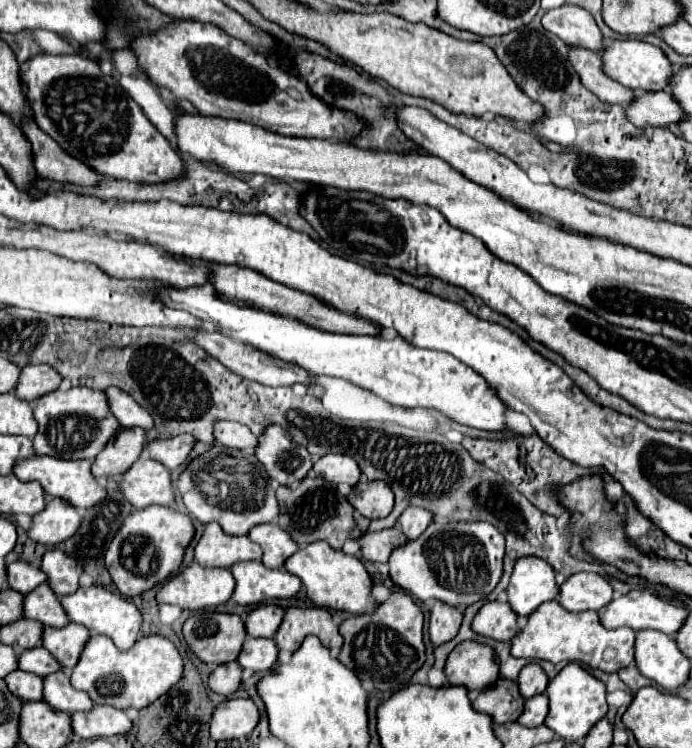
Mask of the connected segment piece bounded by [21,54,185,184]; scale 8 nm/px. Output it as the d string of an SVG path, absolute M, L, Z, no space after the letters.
M39 54L31 58L25 66L21 66L21 80L27 84L27 100L29 106L33 108L35 124L77 160L89 164L91 168L97 168L99 172L115 180L139 184L161 184L185 176L185 164L177 156L177 152L147 120L143 110L119 88L117 80L99 70L97 62L75 54L61 54L61 56Z

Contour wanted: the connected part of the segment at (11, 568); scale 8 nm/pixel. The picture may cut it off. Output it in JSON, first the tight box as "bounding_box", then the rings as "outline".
{"bounding_box":[7,562,45,594],"outline":[[[11,562],[7,564],[7,582],[9,582],[9,588],[21,594],[27,594],[37,584],[45,582],[45,574],[39,568],[29,566],[27,562]]]}

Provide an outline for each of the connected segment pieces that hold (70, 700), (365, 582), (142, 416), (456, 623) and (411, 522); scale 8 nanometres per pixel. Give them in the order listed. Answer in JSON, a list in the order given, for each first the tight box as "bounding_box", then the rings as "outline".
[{"bounding_box":[43,670,93,714],"outline":[[[61,670],[43,678],[43,696],[45,696],[47,704],[51,704],[57,710],[69,712],[69,714],[77,712],[77,710],[83,712],[87,708],[93,708],[91,698],[85,692],[75,690],[69,684],[69,678],[65,676],[65,672],[61,672]]]},{"bounding_box":[285,540,375,614],"outline":[[[317,540],[307,544],[305,548],[297,550],[293,556],[285,560],[285,570],[301,578],[307,598],[315,606],[333,608],[333,610],[347,610],[351,614],[365,614],[373,612],[375,602],[369,596],[371,590],[371,576],[365,570],[363,562],[355,556],[343,554],[341,550],[329,548],[329,544]]]},{"bounding_box":[105,386,153,430],"outline":[[[109,386],[105,390],[105,396],[107,396],[107,402],[109,402],[109,410],[119,420],[119,424],[129,426],[129,428],[139,426],[139,428],[145,428],[145,430],[153,428],[153,420],[147,414],[147,410],[141,408],[127,392],[123,392],[117,386]]]},{"bounding_box":[429,600,463,644],"outline":[[[437,600],[431,606],[429,612],[431,612],[431,618],[429,618],[429,638],[431,638],[431,642],[443,644],[443,642],[451,640],[461,626],[461,618],[463,618],[461,610]]]},{"bounding_box":[397,506,431,540],"outline":[[[407,506],[403,514],[397,518],[397,526],[409,540],[417,538],[427,528],[429,522],[431,522],[431,512],[417,506]]]}]

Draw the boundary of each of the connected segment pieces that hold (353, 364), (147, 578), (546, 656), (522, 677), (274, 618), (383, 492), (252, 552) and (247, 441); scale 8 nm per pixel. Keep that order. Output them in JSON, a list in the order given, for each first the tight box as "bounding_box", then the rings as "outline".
[{"bounding_box":[157,284,505,430],"outline":[[[211,284],[187,286],[187,288],[159,288],[157,300],[169,308],[185,310],[191,316],[213,324],[213,328],[227,338],[233,338],[243,344],[253,344],[253,348],[263,350],[281,360],[299,364],[301,368],[315,372],[345,378],[377,396],[389,404],[403,408],[431,408],[447,414],[455,422],[473,426],[479,430],[505,430],[503,420],[505,404],[493,394],[493,388],[473,372],[469,366],[461,364],[451,354],[439,350],[425,350],[409,344],[401,336],[383,338],[383,336],[359,336],[359,334],[335,334],[327,330],[313,328],[293,318],[285,318],[273,312],[257,308],[239,308],[233,302],[217,296],[217,290]]]},{"bounding_box":[105,506,193,596],"outline":[[[147,506],[145,510],[135,510],[125,518],[105,552],[105,566],[121,594],[137,596],[175,572],[191,538],[193,524],[187,514],[175,512],[167,506]]]},{"bounding_box":[511,600,633,672],"outline":[[[549,600],[531,612],[527,626],[511,638],[511,654],[515,658],[535,658],[553,664],[581,662],[603,672],[617,672],[619,666],[623,668],[633,660],[633,636],[631,628],[603,628],[595,610],[567,612],[557,600]]]},{"bounding_box":[519,664,547,698],"outline":[[[527,664],[521,674],[519,674],[519,692],[523,698],[531,698],[535,694],[541,694],[545,692],[547,688],[547,674],[543,672],[543,668],[539,664]]]},{"bounding_box":[245,604,283,638],"outline":[[[277,604],[255,606],[245,618],[245,630],[253,638],[273,638],[283,620],[283,608]]]},{"bounding_box":[351,480,393,518],"outline":[[[359,480],[353,488],[351,504],[365,518],[385,518],[393,508],[393,492],[387,482],[381,480]]]},{"bounding_box":[193,522,261,568],"outline":[[[209,522],[203,526],[203,534],[193,548],[193,556],[201,566],[229,568],[241,560],[259,560],[261,548],[247,536],[229,536],[219,528],[217,522]]]},{"bounding_box":[215,420,257,448],"outline":[[[217,420],[215,422],[215,440],[221,442],[223,446],[229,446],[229,448],[253,448],[257,438],[251,434],[251,430],[245,426],[245,424],[239,424],[239,422],[229,422],[229,420]]]}]

